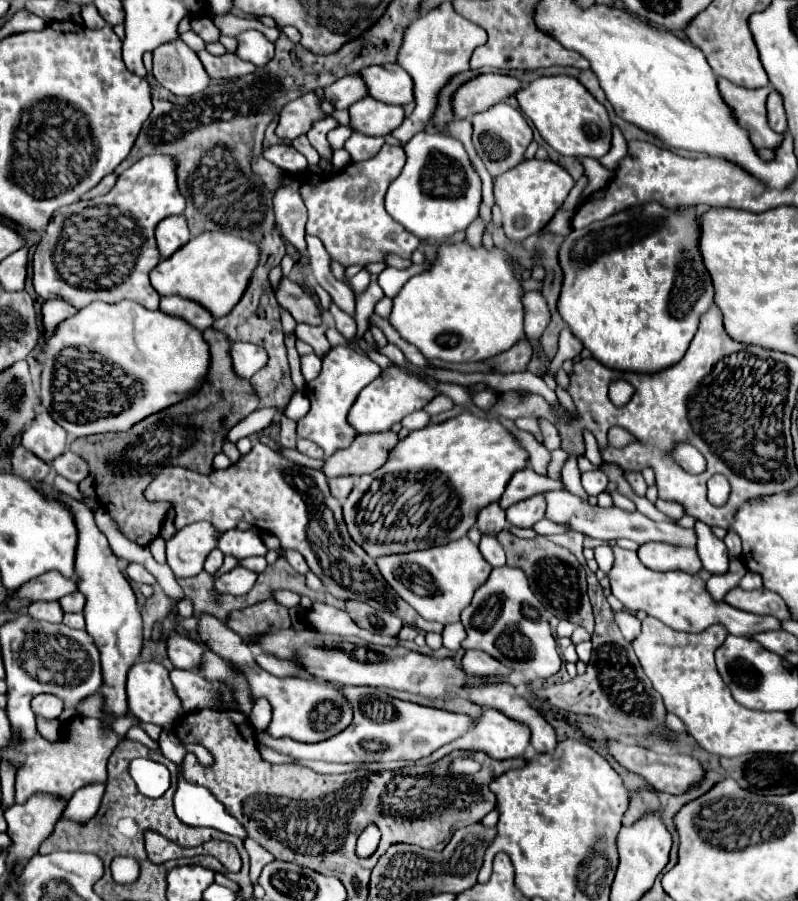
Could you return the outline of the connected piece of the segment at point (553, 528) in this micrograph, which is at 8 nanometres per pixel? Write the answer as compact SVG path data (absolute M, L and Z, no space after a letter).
M548 519L538 521L532 529L534 529L538 535L554 535L554 533L566 533L566 531L568 531L568 527L560 527L560 525L556 525L556 523L548 521Z

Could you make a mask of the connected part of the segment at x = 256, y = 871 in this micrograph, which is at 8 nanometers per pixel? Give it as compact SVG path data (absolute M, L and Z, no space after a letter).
M252 839L244 841L244 847L249 853L250 858L250 878L254 884L257 884L262 867L264 867L268 861L273 861L274 857L263 847L260 847L256 841L252 841Z

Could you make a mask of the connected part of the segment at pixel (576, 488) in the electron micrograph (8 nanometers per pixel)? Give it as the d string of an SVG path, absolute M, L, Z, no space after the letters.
M568 455L566 463L564 463L564 467L562 467L562 481L564 481L564 485L566 485L566 489L568 489L570 493L574 493L574 495L578 495L578 497L584 497L584 499L588 499L586 491L584 491L584 489L582 489L582 485L580 485L578 457L574 457L574 455Z

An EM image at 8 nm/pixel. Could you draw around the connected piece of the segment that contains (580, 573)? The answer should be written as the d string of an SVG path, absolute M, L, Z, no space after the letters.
M508 529L498 533L498 539L506 551L508 565L520 567L526 573L530 587L538 595L538 599L542 599L548 607L554 607L572 623L586 627L590 633L594 631L594 615L592 615L590 599L586 593L586 573L584 573L584 567L568 549L548 541L546 537L518 539Z

